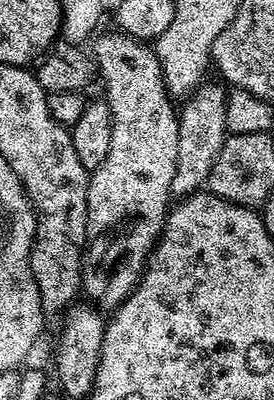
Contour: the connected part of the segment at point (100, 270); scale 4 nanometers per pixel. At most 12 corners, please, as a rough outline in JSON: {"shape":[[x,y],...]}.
{"shape":[[94,40],[112,119],[91,169],[82,292],[115,310],[144,277],[179,115],[147,43]]}

